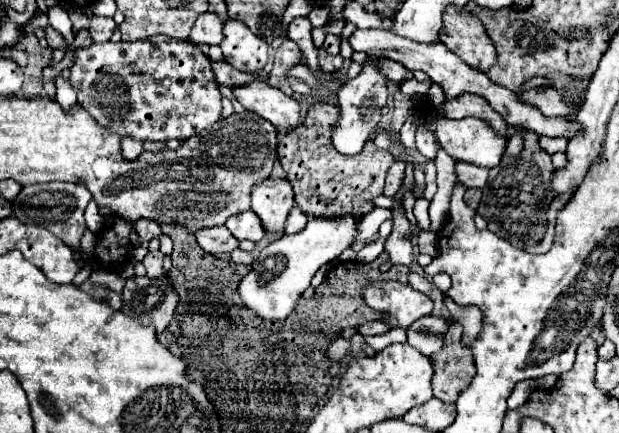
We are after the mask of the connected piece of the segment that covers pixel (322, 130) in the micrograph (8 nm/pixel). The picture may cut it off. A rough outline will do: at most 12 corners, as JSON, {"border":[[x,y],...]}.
{"border":[[316,101],[278,157],[306,215],[370,213],[394,163],[340,155],[336,105]]}

